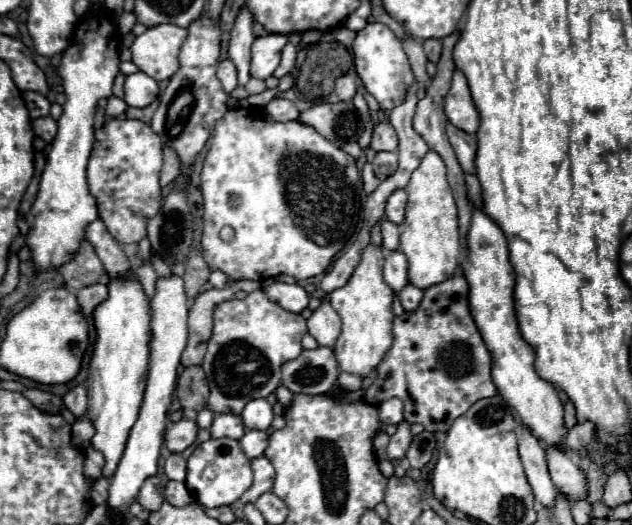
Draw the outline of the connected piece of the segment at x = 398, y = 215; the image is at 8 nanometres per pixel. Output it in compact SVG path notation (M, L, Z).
M403 189L395 191L389 199L387 199L387 207L385 207L385 217L395 223L401 225L405 219L405 207L407 207L407 193Z

